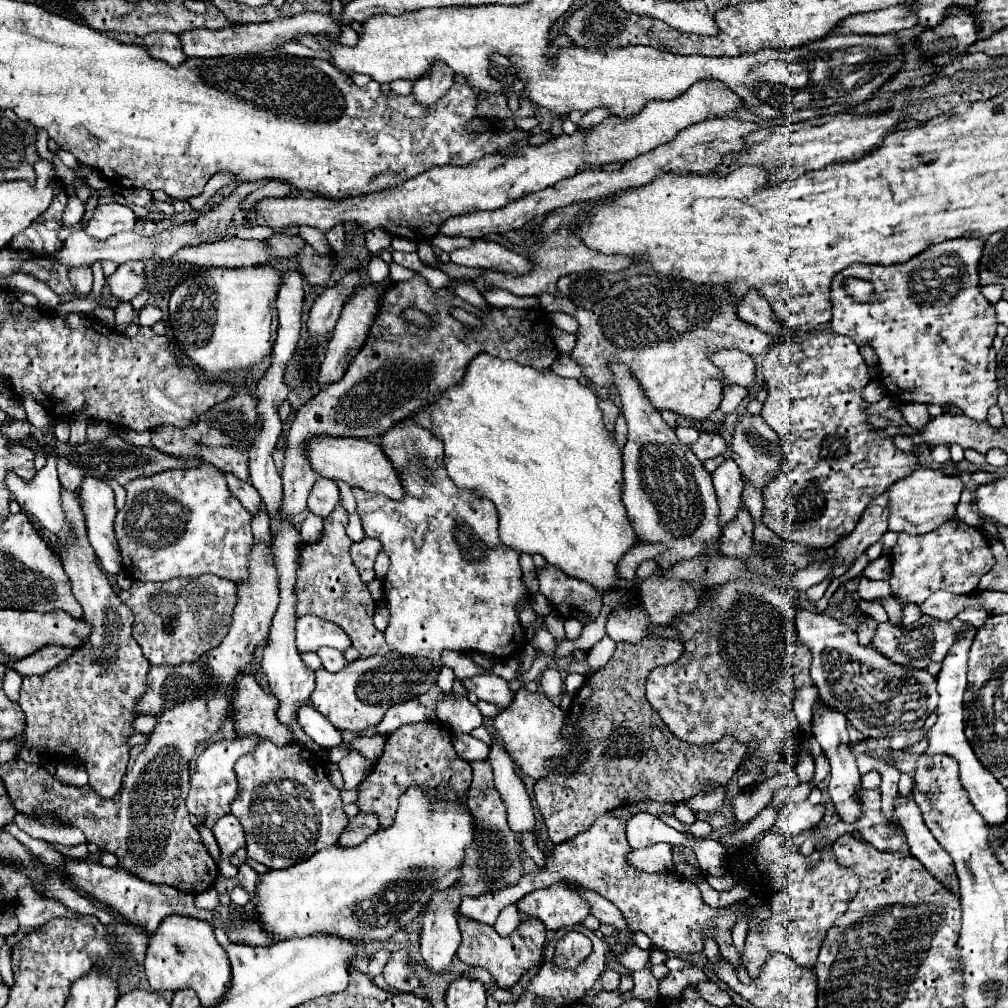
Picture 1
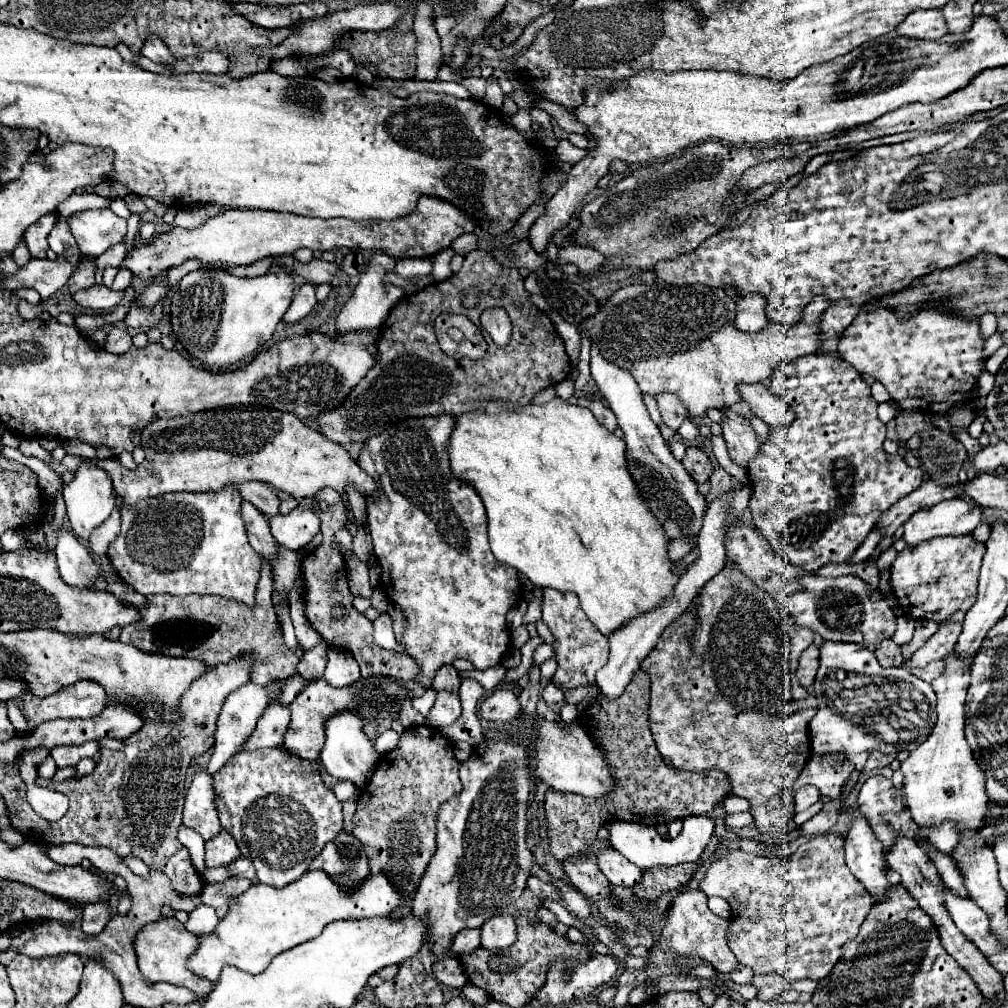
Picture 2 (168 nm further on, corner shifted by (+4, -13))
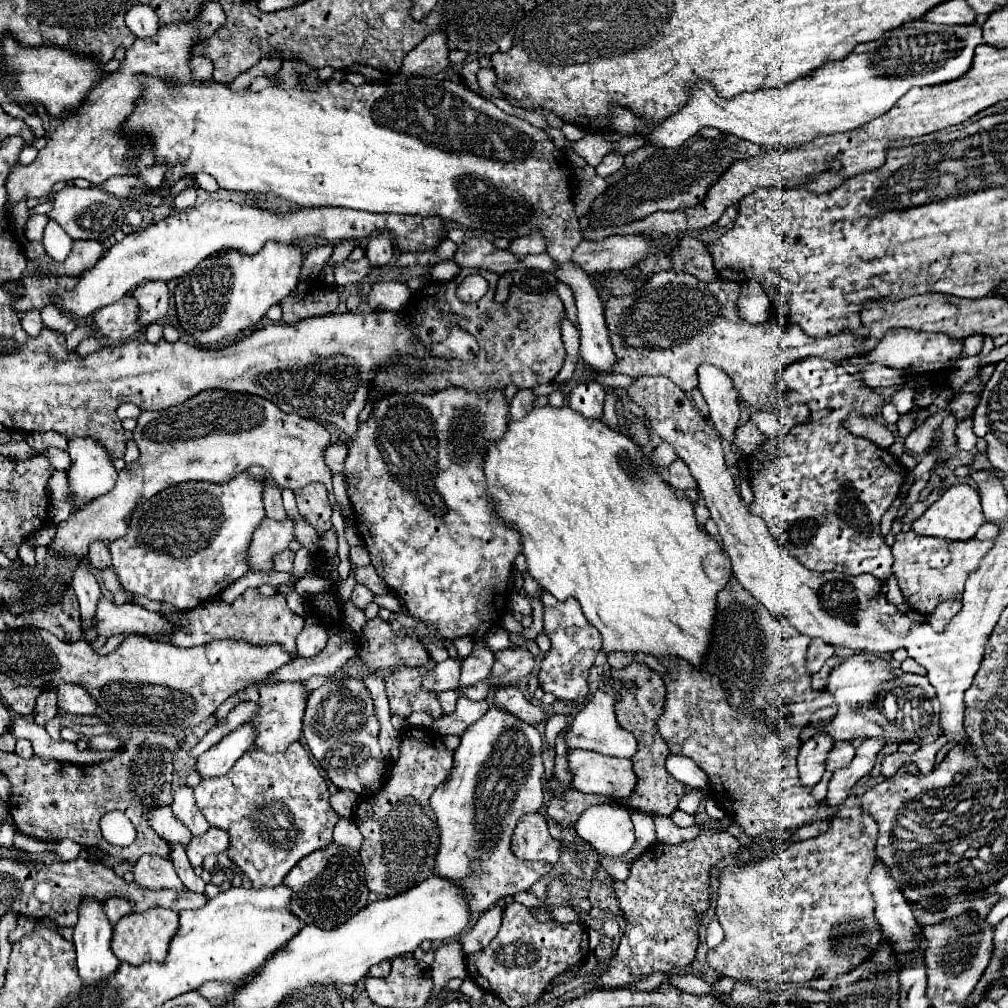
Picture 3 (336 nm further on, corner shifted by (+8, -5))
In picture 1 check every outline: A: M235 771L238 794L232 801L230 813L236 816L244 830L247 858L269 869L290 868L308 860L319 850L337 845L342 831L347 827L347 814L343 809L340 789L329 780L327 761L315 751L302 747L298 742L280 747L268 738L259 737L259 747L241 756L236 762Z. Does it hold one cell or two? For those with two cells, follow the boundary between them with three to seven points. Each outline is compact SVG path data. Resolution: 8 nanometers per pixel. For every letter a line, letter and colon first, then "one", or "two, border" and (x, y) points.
A: one

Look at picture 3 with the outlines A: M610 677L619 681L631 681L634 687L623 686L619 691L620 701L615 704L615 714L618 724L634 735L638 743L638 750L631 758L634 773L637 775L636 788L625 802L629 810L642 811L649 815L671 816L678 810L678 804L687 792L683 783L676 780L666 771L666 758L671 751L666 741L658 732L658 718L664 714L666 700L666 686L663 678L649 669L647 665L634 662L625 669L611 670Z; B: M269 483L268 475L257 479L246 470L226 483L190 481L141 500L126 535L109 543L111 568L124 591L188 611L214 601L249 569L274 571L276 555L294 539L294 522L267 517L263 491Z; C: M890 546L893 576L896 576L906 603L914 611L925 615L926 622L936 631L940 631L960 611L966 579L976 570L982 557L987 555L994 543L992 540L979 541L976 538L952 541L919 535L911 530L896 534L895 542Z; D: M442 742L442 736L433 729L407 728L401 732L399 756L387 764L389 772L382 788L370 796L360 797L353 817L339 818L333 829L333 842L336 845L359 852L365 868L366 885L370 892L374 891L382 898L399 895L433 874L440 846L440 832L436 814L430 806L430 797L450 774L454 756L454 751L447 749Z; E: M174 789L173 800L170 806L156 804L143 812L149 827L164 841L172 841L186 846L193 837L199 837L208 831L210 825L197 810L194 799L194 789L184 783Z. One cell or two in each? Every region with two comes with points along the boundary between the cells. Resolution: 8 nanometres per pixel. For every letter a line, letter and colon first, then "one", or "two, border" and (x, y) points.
A: one
B: two, border (266, 517), (257, 525), (248, 543), (245, 559), (246, 565), (249, 568)
C: two, border (960, 598), (948, 598), (940, 602), (926, 616)
D: two, border (351, 819), (362, 838), (359, 851)
E: two, border (170, 806), (172, 815), (193, 836)

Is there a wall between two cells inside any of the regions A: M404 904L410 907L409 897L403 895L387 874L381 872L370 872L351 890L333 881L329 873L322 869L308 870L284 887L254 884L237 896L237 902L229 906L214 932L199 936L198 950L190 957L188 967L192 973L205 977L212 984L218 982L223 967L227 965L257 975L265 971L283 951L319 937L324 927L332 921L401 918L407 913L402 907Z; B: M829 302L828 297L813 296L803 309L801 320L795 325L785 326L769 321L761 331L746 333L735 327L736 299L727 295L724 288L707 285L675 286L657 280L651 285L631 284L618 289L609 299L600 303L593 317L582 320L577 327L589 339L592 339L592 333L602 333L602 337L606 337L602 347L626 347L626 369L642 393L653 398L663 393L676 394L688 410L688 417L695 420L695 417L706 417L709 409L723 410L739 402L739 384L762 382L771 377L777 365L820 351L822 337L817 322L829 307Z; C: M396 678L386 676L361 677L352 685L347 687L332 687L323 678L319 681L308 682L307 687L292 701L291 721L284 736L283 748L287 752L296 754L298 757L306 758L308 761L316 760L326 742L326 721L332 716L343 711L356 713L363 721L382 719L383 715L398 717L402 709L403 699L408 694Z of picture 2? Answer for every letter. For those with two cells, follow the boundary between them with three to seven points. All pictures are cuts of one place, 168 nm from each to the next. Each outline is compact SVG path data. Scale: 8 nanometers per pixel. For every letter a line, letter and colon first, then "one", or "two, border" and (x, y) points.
A: one
B: one
C: one

